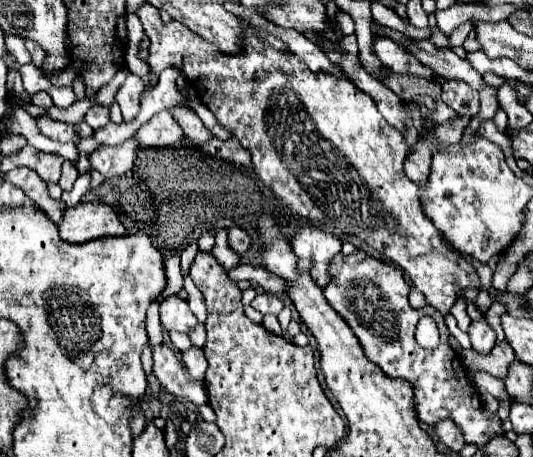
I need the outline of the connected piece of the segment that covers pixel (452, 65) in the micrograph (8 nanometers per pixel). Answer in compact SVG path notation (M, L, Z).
M424 39L416 45L410 45L408 51L414 53L424 65L432 67L434 73L444 79L460 79L476 91L486 87L484 77L476 69L472 69L466 59L460 59L452 49L438 49L428 39Z

